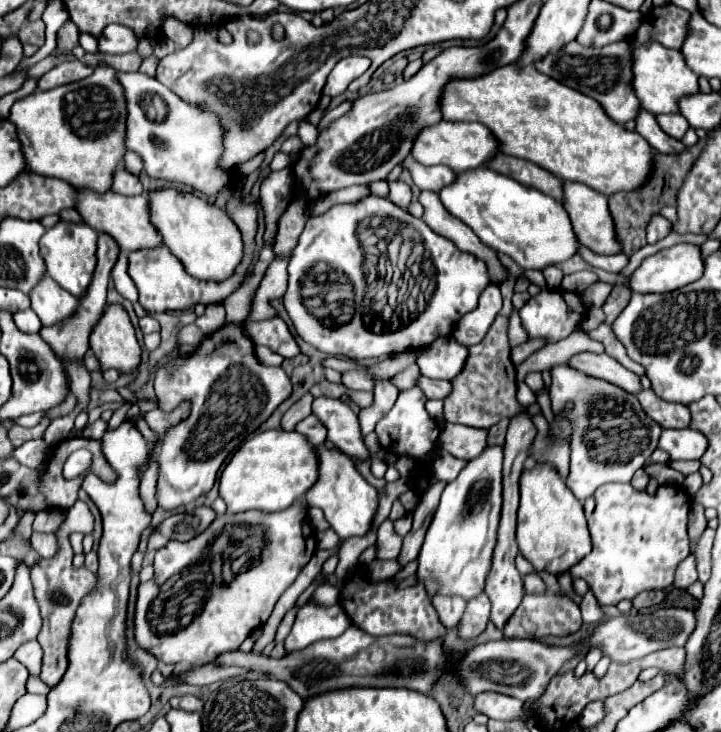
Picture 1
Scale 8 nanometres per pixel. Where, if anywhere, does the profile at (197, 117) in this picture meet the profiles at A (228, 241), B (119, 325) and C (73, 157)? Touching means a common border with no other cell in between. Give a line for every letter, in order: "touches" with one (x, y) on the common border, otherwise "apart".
A: touches (196, 192)
B: apart
C: touches (125, 107)

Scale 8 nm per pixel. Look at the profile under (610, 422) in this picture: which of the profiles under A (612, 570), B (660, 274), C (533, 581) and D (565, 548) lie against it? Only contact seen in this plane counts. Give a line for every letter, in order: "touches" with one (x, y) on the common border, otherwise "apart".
A: touches (610, 482)
B: apart
C: apart
D: touches (572, 492)

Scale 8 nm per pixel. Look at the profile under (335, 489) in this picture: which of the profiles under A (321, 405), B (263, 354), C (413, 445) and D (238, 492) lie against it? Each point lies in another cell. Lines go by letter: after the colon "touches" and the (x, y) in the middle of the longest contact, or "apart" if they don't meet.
A: touches (345, 453)
B: apart
C: apart
D: touches (317, 472)

